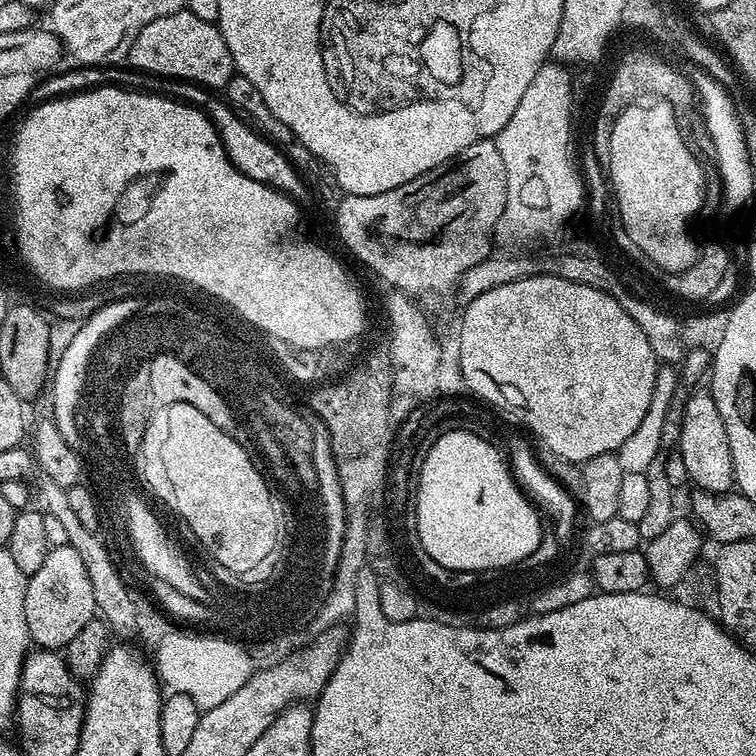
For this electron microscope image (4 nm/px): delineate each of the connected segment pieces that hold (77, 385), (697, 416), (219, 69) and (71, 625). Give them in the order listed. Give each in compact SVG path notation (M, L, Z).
M130 296L123 300L111 301L99 309L89 319L85 321L79 328L81 328L69 342L65 348L59 362L58 368L54 370L52 376L52 402L54 404L53 419L57 426L62 430L62 434L66 436L68 443L75 451L80 448L80 440L76 440L76 432L70 426L69 420L71 415L75 414L76 408L82 406L82 398L84 394L90 391L90 382L94 380L94 372L92 372L92 364L96 363L96 354L88 348L92 348L92 344L96 344L96 336L100 336L100 332L104 332L104 328L112 328L112 324L116 324L116 320L124 320L124 316L128 316L128 312L136 312L136 304L139 297Z
M695 391L690 394L681 418L681 428L678 454L686 465L689 481L699 491L710 492L716 495L729 493L734 486L733 458L730 454L729 438L726 434L725 423L718 413L717 404L709 391Z
M187 10L154 18L154 22L147 24L134 38L126 60L133 69L141 72L187 80L208 90L227 89L234 75L232 55L219 27L210 22L202 22L202 18Z
M71 546L62 548L49 547L46 562L33 576L27 577L26 626L33 645L44 650L62 650L78 635L78 630L86 626L97 615L98 609L94 602L94 586L90 586L90 574L86 574L78 550Z

